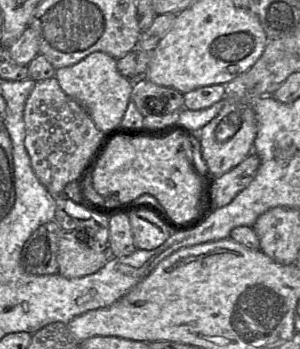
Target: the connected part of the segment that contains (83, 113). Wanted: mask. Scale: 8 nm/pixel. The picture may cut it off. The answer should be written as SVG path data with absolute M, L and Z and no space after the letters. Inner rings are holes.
M55 77L36 82L24 108L25 147L39 181L54 197L60 197L68 183L81 182L105 131L96 127L86 109L62 90Z

